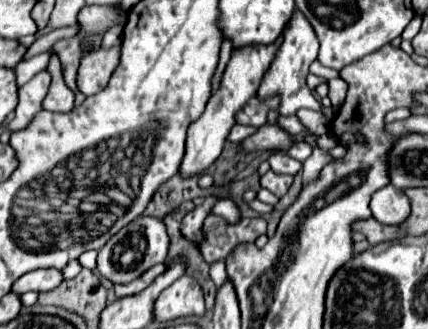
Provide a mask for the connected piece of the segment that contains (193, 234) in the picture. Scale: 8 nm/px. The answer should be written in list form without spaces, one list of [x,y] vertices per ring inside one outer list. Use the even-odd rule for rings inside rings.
[[[209,197],[201,207],[195,207],[193,211],[189,211],[183,221],[181,221],[181,233],[193,243],[197,245],[197,241],[201,241],[201,225],[205,221],[207,215],[211,215],[213,205],[219,201],[219,197]]]

